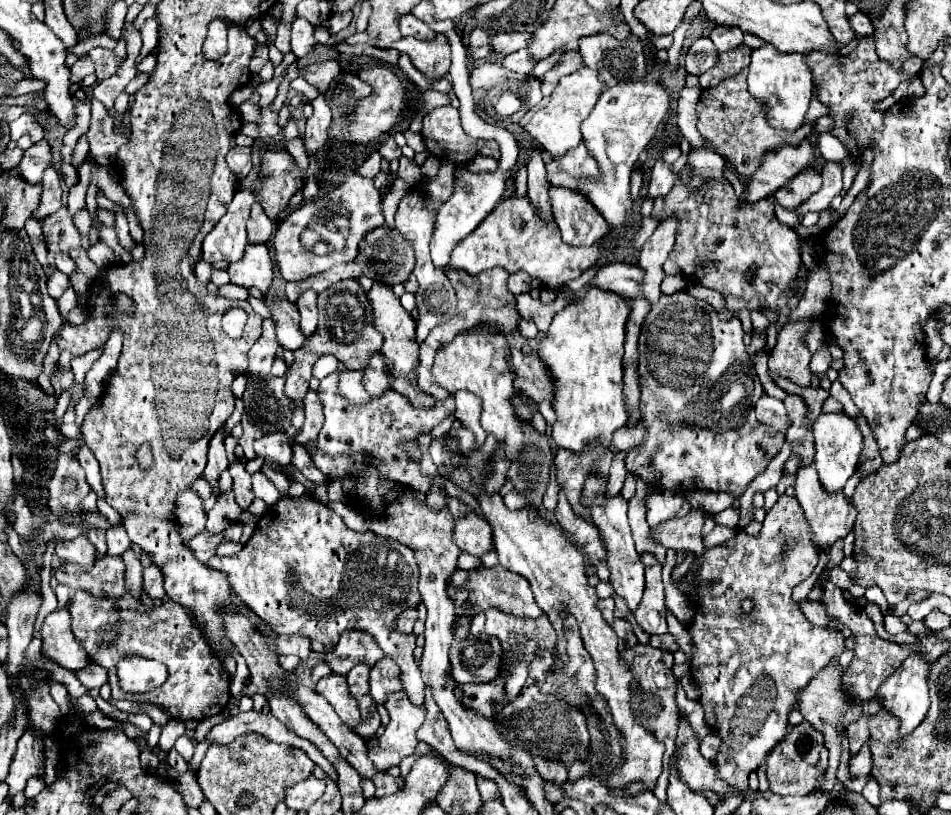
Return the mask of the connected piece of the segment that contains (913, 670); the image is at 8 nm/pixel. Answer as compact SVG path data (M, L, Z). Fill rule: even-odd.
M909 656L895 670L895 674L889 680L885 680L885 684L881 684L881 688L877 690L877 696L881 698L883 708L901 722L901 726L899 726L899 740L903 740L909 732L913 732L921 724L921 720L925 718L925 714L929 710L929 688L925 684L927 672L929 672L929 664L931 662L925 662L919 656Z

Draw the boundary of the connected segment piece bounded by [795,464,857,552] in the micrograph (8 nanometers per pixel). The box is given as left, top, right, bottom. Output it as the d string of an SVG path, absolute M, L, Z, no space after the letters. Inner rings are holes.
M813 464L809 468L799 468L797 480L795 480L795 498L809 524L809 530L813 536L811 540L813 544L817 544L821 552L825 552L835 540L841 540L851 532L857 518L857 510L853 508L851 502L843 498L843 492L837 492L833 496L829 496L827 492L821 492L821 484L817 484L817 470L813 468Z

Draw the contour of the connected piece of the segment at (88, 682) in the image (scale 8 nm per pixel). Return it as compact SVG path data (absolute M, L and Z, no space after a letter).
M89 662L87 670L81 668L79 672L75 672L75 676L77 676L77 680L79 680L83 686L87 686L87 688L101 688L101 686L107 682L107 672L105 672L105 668L101 668L101 666L95 664L95 662Z

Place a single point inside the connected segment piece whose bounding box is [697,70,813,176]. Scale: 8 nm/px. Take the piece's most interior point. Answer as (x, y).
(730, 118)

